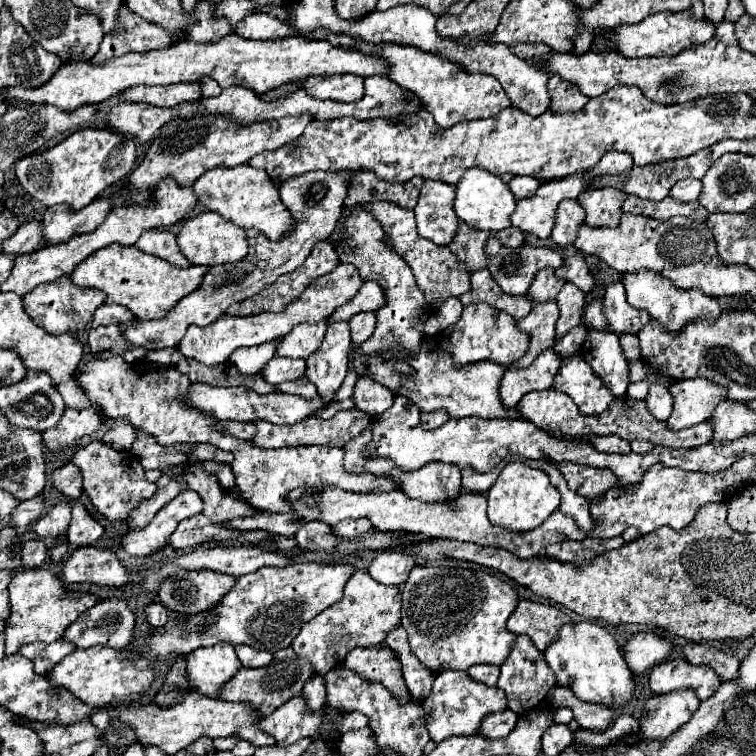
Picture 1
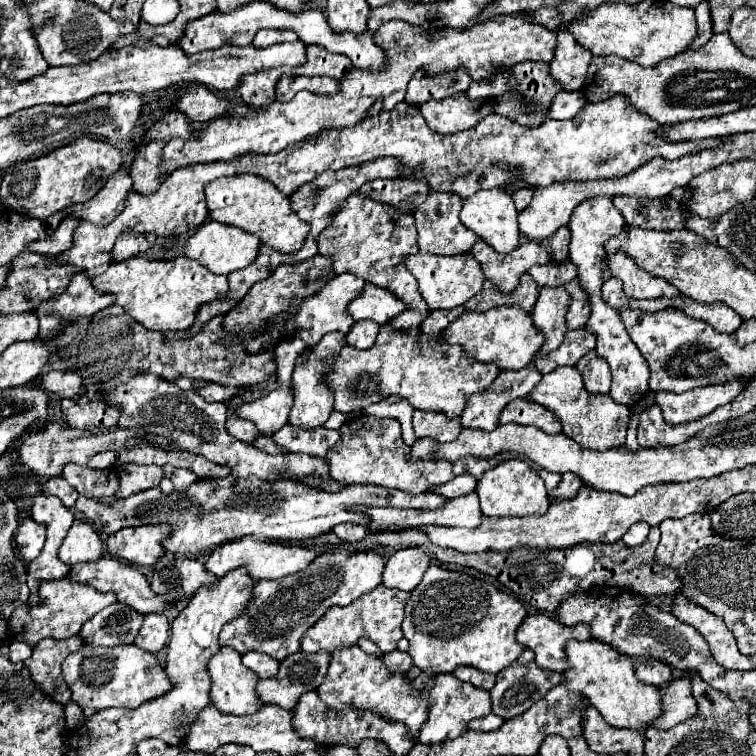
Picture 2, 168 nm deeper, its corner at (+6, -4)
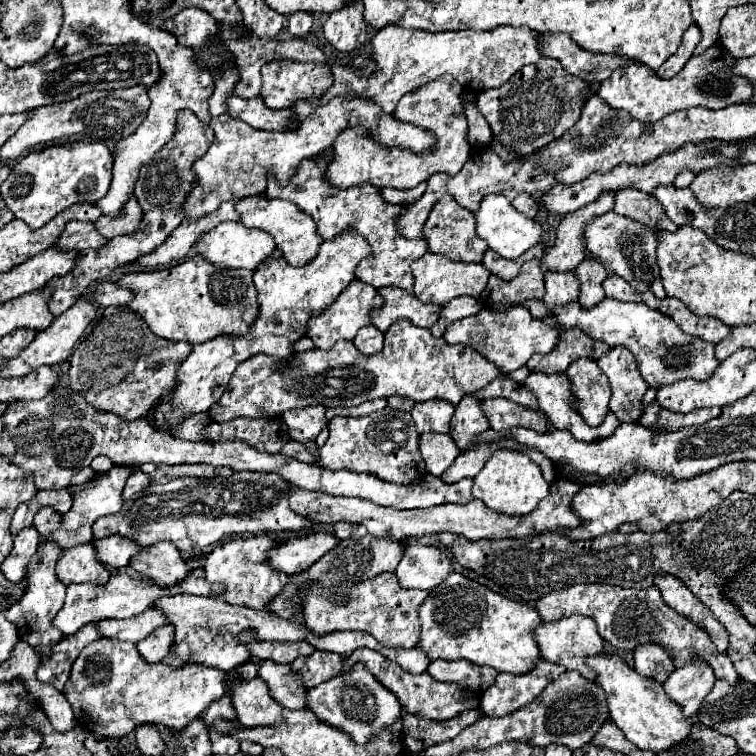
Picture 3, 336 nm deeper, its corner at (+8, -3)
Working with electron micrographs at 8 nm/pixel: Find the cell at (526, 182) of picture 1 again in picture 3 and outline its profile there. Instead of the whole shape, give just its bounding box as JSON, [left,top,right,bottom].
[512,195,538,217]

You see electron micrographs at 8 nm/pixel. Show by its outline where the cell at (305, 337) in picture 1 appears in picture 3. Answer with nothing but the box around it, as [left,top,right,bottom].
[372,287,440,331]

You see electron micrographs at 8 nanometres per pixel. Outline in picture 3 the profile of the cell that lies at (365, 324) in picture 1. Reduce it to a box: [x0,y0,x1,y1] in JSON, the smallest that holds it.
[354,325,384,355]

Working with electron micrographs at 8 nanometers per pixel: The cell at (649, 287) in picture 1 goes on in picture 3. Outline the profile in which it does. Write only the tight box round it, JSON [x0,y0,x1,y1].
[584,211,666,299]

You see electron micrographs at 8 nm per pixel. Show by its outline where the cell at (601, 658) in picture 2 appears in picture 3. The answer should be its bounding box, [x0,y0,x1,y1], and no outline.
[586,655,694,753]

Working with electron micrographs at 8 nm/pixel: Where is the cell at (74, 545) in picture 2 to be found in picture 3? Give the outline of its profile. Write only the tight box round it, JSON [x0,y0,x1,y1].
[56,543,110,585]

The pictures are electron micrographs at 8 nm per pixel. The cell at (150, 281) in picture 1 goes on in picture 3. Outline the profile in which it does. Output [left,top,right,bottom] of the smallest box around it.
[120,255,258,345]

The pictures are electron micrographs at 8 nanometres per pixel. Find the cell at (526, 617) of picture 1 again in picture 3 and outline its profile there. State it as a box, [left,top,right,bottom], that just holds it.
[534,615,604,679]

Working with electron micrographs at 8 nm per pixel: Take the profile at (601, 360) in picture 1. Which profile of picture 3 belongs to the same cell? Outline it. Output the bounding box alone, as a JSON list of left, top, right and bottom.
[566,359,610,427]

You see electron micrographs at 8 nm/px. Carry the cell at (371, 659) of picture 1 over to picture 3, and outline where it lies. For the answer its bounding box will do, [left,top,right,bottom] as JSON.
[156,595,430,673]

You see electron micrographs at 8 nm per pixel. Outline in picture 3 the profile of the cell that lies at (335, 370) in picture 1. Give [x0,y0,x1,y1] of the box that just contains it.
[282,407,328,443]

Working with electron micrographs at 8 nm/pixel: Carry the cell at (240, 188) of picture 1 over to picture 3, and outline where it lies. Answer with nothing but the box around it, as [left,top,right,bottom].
[236,197,322,267]

